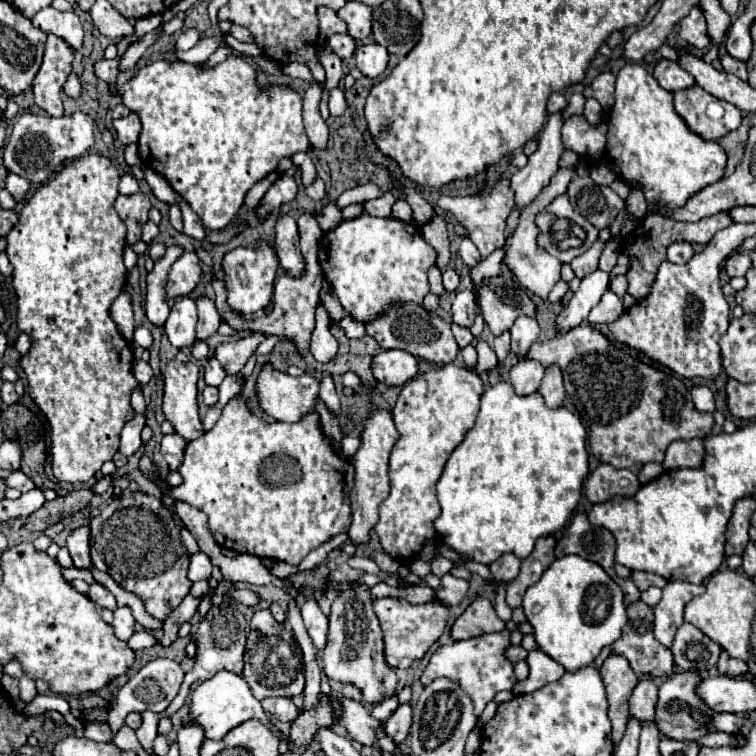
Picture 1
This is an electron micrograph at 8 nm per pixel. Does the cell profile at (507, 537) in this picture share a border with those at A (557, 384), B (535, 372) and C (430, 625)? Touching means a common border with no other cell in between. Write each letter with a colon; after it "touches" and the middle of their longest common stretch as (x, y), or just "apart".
A: touches (545, 401)
B: touches (516, 392)
C: apart

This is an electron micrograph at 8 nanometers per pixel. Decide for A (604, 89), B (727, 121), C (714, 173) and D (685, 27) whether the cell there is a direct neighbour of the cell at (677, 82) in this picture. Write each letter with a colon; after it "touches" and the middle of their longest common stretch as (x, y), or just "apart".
A: apart
B: touches (684, 88)
C: touches (659, 83)
D: apart

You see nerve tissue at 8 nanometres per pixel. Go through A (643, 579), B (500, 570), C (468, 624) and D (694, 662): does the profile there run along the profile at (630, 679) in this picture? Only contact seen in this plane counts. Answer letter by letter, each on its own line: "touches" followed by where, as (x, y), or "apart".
A: apart
B: apart
C: apart
D: apart

